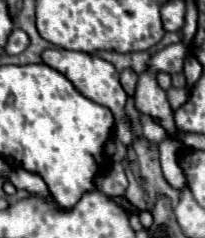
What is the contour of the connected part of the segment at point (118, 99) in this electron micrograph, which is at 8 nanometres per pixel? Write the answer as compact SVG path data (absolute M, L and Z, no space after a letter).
M53 48L53 50L45 50L43 52L43 62L49 64L51 68L55 68L57 72L61 72L63 76L67 76L71 80L71 84L89 100L101 104L101 106L107 106L113 116L115 116L115 136L125 144L129 146L133 142L133 134L131 134L131 126L129 122L125 120L125 102L127 102L127 94L119 82L119 72L115 70L113 64L97 58L97 56L91 56L91 54L85 54L85 52L71 52L71 50L63 50L63 48Z

